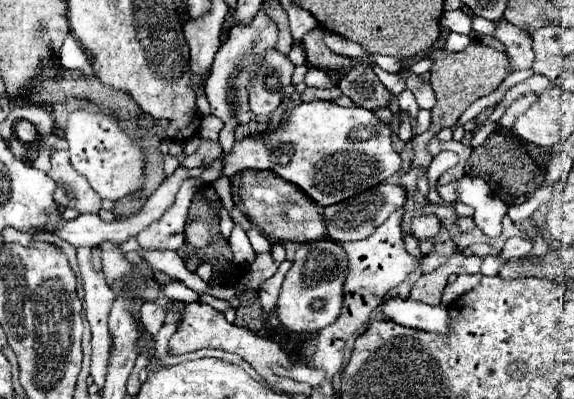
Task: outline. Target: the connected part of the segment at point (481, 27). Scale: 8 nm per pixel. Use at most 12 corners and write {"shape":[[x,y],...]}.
{"shape":[[473,16],[473,30],[493,36],[493,24]]}

